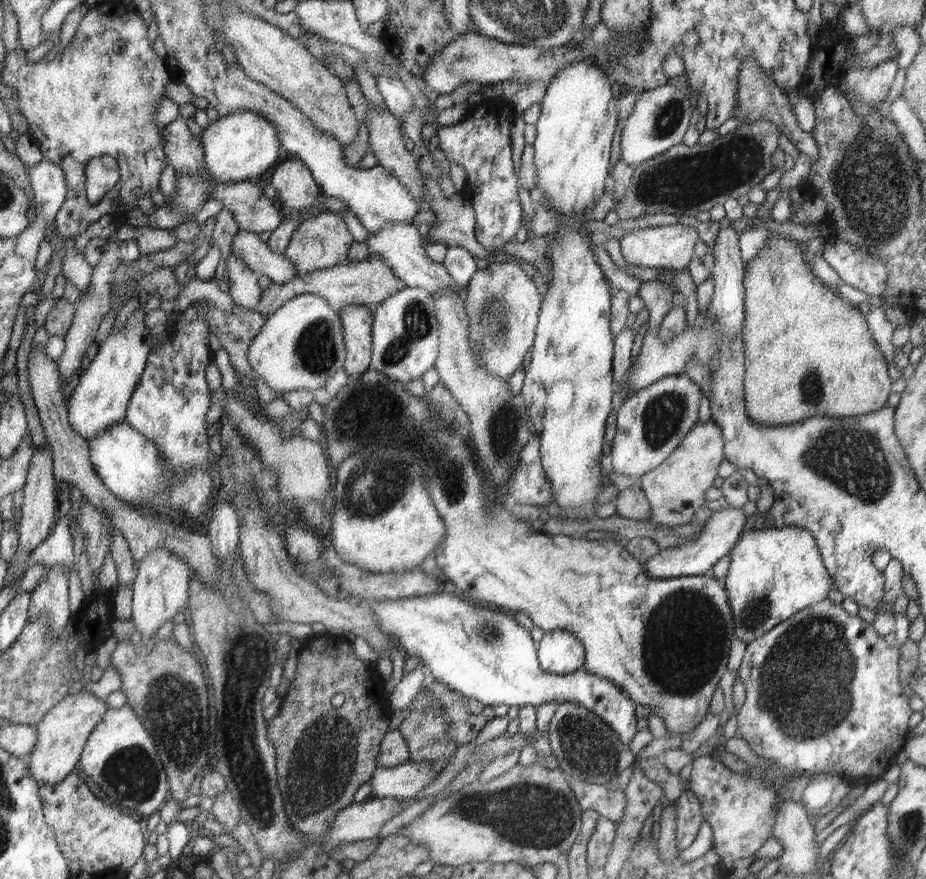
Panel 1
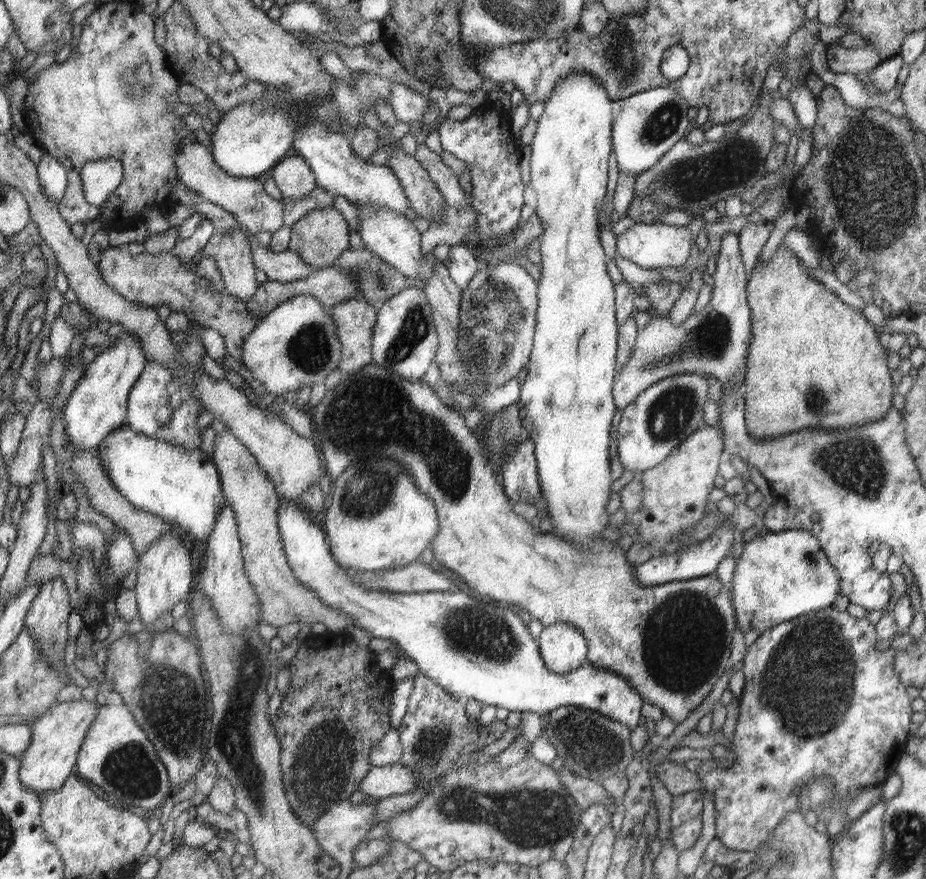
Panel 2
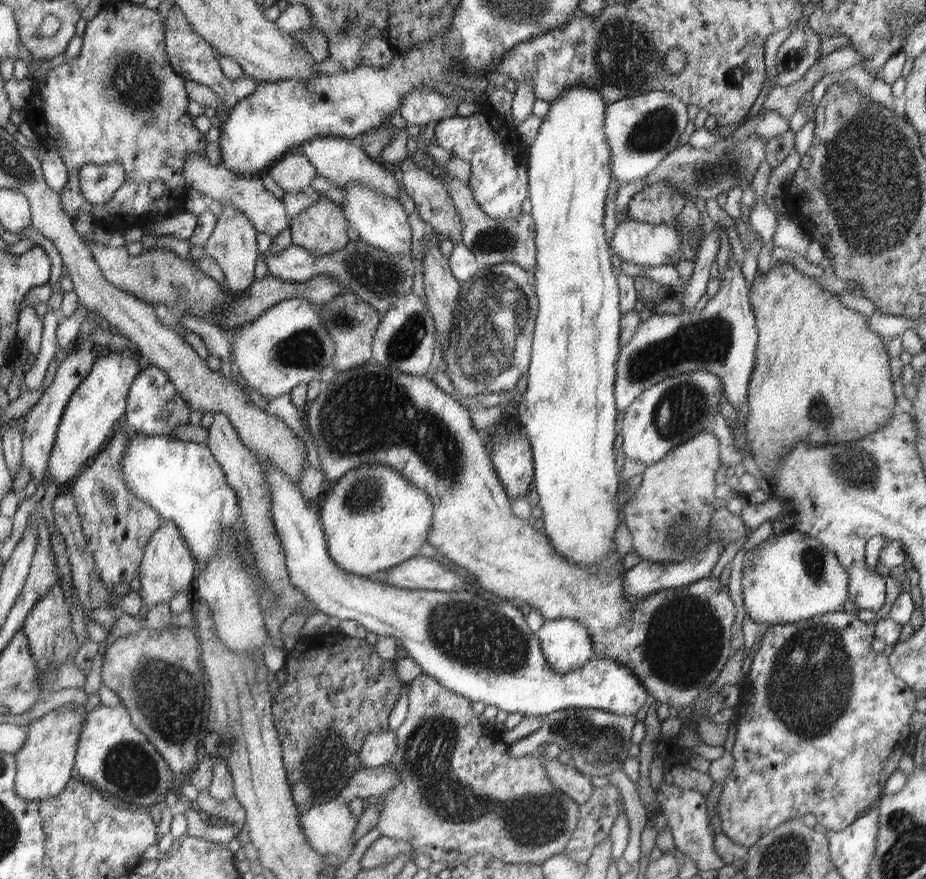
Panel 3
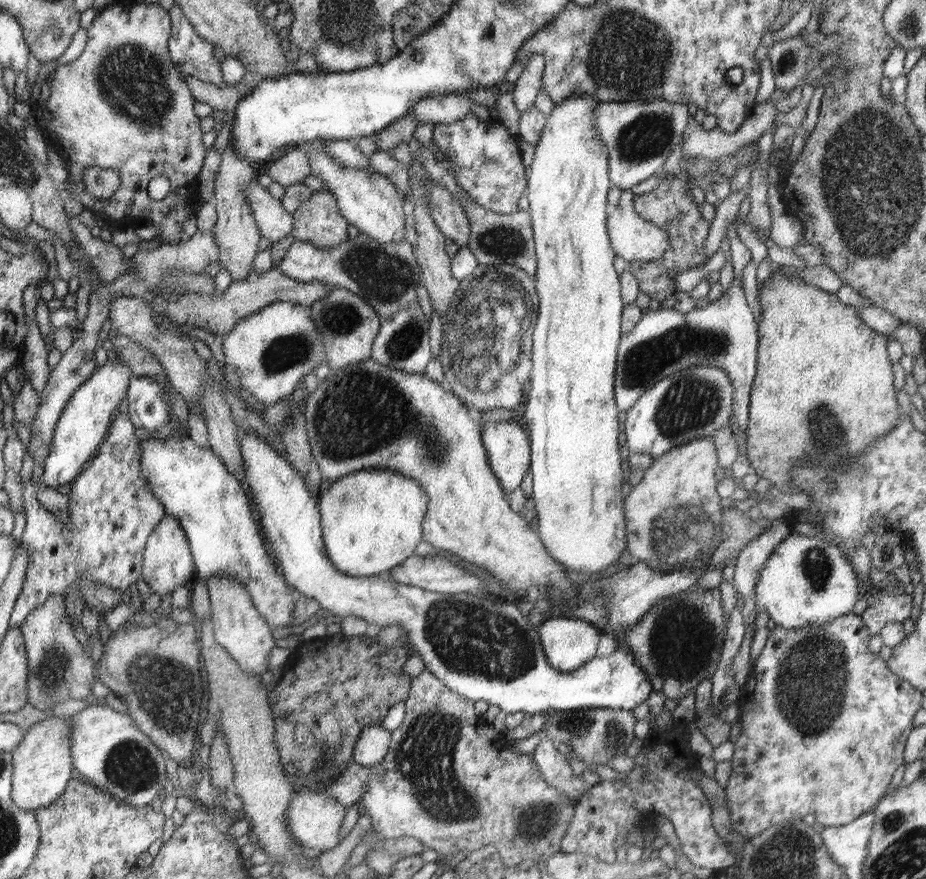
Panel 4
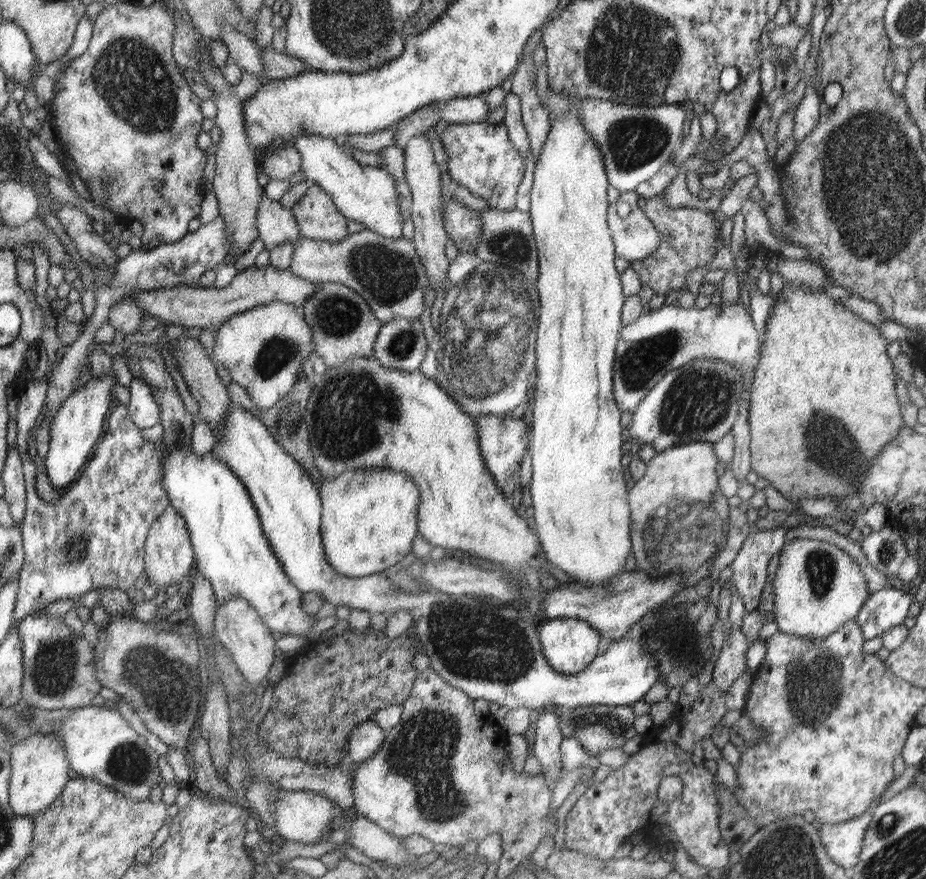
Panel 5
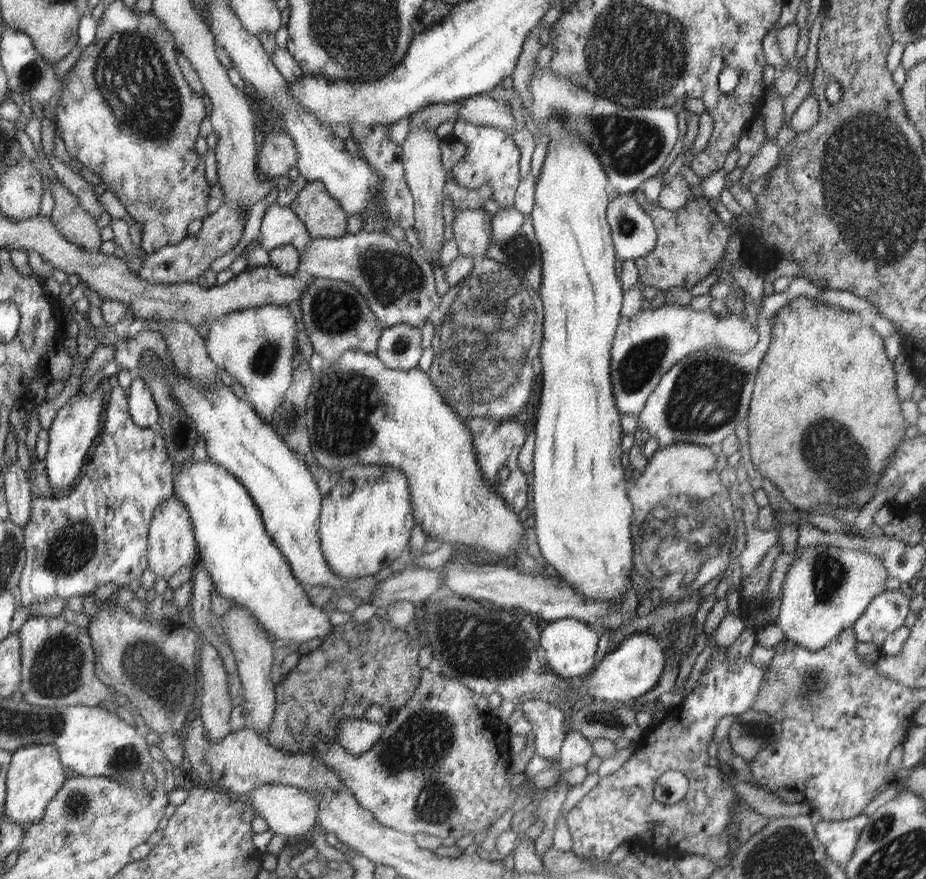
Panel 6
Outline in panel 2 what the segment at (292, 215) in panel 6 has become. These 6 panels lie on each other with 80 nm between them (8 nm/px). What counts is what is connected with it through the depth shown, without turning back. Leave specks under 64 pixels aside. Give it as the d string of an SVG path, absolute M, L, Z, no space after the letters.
M184 141L178 146L174 155L177 168L177 178L186 188L198 193L203 200L208 200L216 206L233 214L233 217L249 234L258 232L276 232L285 224L285 211L282 201L274 200L266 193L262 182L254 178L234 178L214 162L212 153L198 141Z

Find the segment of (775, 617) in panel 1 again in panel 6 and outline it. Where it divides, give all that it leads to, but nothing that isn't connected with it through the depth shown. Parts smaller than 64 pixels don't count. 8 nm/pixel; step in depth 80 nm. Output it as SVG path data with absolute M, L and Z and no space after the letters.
M824 544L797 550L798 558L788 568L782 583L777 623L784 638L815 651L823 649L833 638L854 626L870 602L884 592L883 584L888 573L882 567L882 561L872 557L868 550Z

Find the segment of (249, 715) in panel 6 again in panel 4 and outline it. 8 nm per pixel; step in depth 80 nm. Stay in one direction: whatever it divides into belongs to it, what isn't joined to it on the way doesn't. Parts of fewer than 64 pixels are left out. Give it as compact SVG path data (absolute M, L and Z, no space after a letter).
M229 576L206 577L208 597L210 597L211 621L213 633L217 641L241 664L250 674L264 674L268 672L268 654L274 648L274 638L270 626L264 622L264 616L253 603L252 596L244 585Z

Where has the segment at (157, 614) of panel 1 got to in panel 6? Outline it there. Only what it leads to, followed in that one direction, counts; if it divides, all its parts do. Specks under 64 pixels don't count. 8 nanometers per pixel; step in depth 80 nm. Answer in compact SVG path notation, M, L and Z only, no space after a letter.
M177 496L167 498L157 507L152 528L149 530L150 571L168 581L170 576L180 572L184 566L190 567L190 564L196 560L196 552L199 549L193 517L186 510L185 503Z

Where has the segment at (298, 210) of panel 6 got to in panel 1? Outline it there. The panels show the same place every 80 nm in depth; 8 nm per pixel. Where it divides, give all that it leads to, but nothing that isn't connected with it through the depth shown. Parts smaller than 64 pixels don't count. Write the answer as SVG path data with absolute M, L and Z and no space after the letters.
M322 210L297 226L285 250L285 255L291 260L296 276L304 277L315 270L342 265L350 246L352 246L352 236L342 220L341 213Z

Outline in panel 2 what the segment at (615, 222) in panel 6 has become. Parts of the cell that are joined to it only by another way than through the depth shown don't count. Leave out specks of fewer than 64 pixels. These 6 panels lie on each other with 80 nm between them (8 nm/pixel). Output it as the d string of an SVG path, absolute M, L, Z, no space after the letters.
M636 223L627 229L624 233L616 236L617 251L625 259L638 264L640 268L681 268L688 258L690 258L690 250L692 250L693 236L687 226L668 225L664 223Z

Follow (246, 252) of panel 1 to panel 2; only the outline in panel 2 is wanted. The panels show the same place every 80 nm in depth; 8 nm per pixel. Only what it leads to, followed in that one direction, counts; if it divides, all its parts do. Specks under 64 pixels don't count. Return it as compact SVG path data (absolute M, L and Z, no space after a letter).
M254 235L250 236L250 241L252 241L255 267L266 274L267 280L297 281L305 279L312 271L316 270L304 262L299 254L290 249L276 252L270 247L262 245Z

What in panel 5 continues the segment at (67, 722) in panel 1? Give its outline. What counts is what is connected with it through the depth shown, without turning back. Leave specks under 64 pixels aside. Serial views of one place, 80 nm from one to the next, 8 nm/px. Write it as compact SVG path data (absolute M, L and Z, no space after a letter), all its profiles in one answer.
M34 733L9 746L9 750L12 754L10 806L14 814L22 818L34 818L38 814L44 814L73 778L63 740L54 733Z

